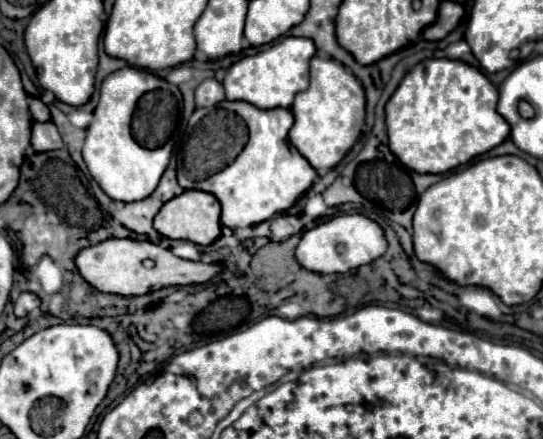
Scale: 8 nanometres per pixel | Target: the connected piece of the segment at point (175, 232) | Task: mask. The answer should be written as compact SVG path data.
M185 190L181 196L175 196L173 200L163 204L163 208L155 216L153 228L159 234L163 234L163 236L167 236L171 240L179 240L181 238L181 240L195 242L199 246L209 246L221 234L219 214L221 214L221 208L219 208L217 198L213 194L199 192L199 190Z

